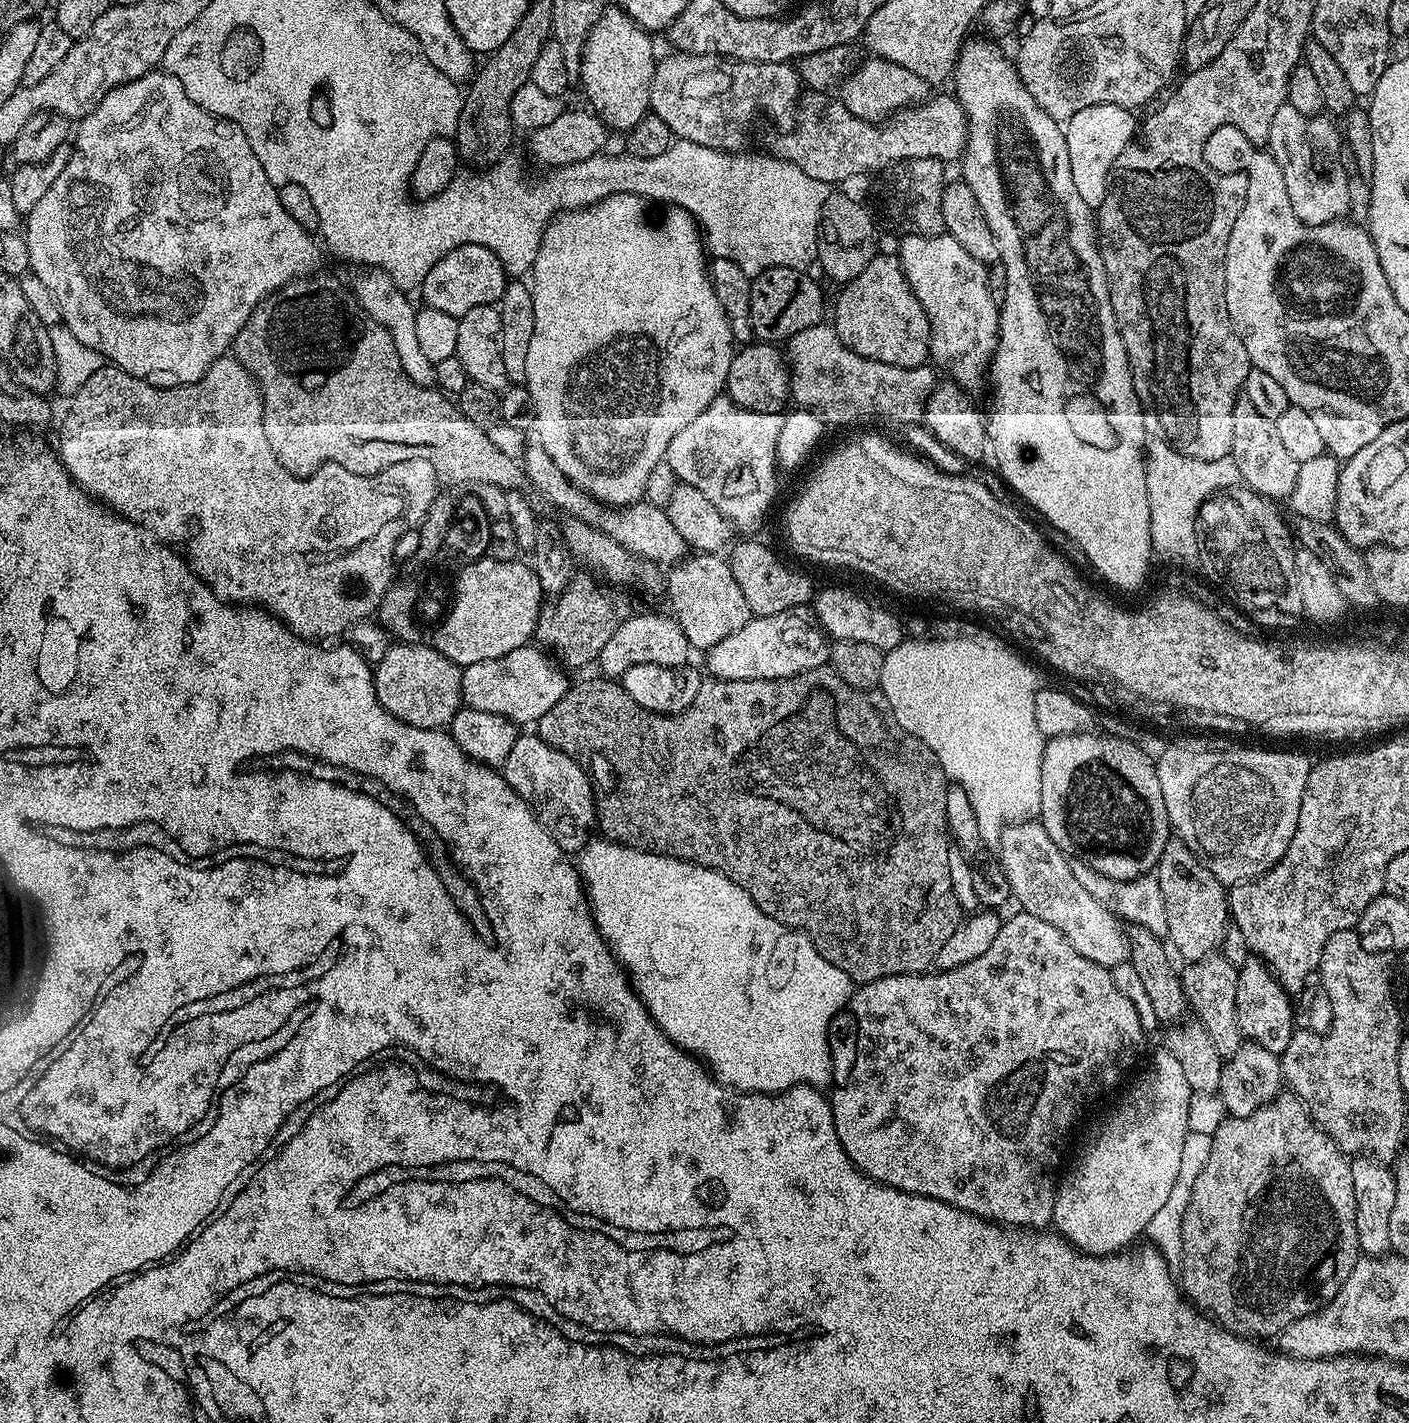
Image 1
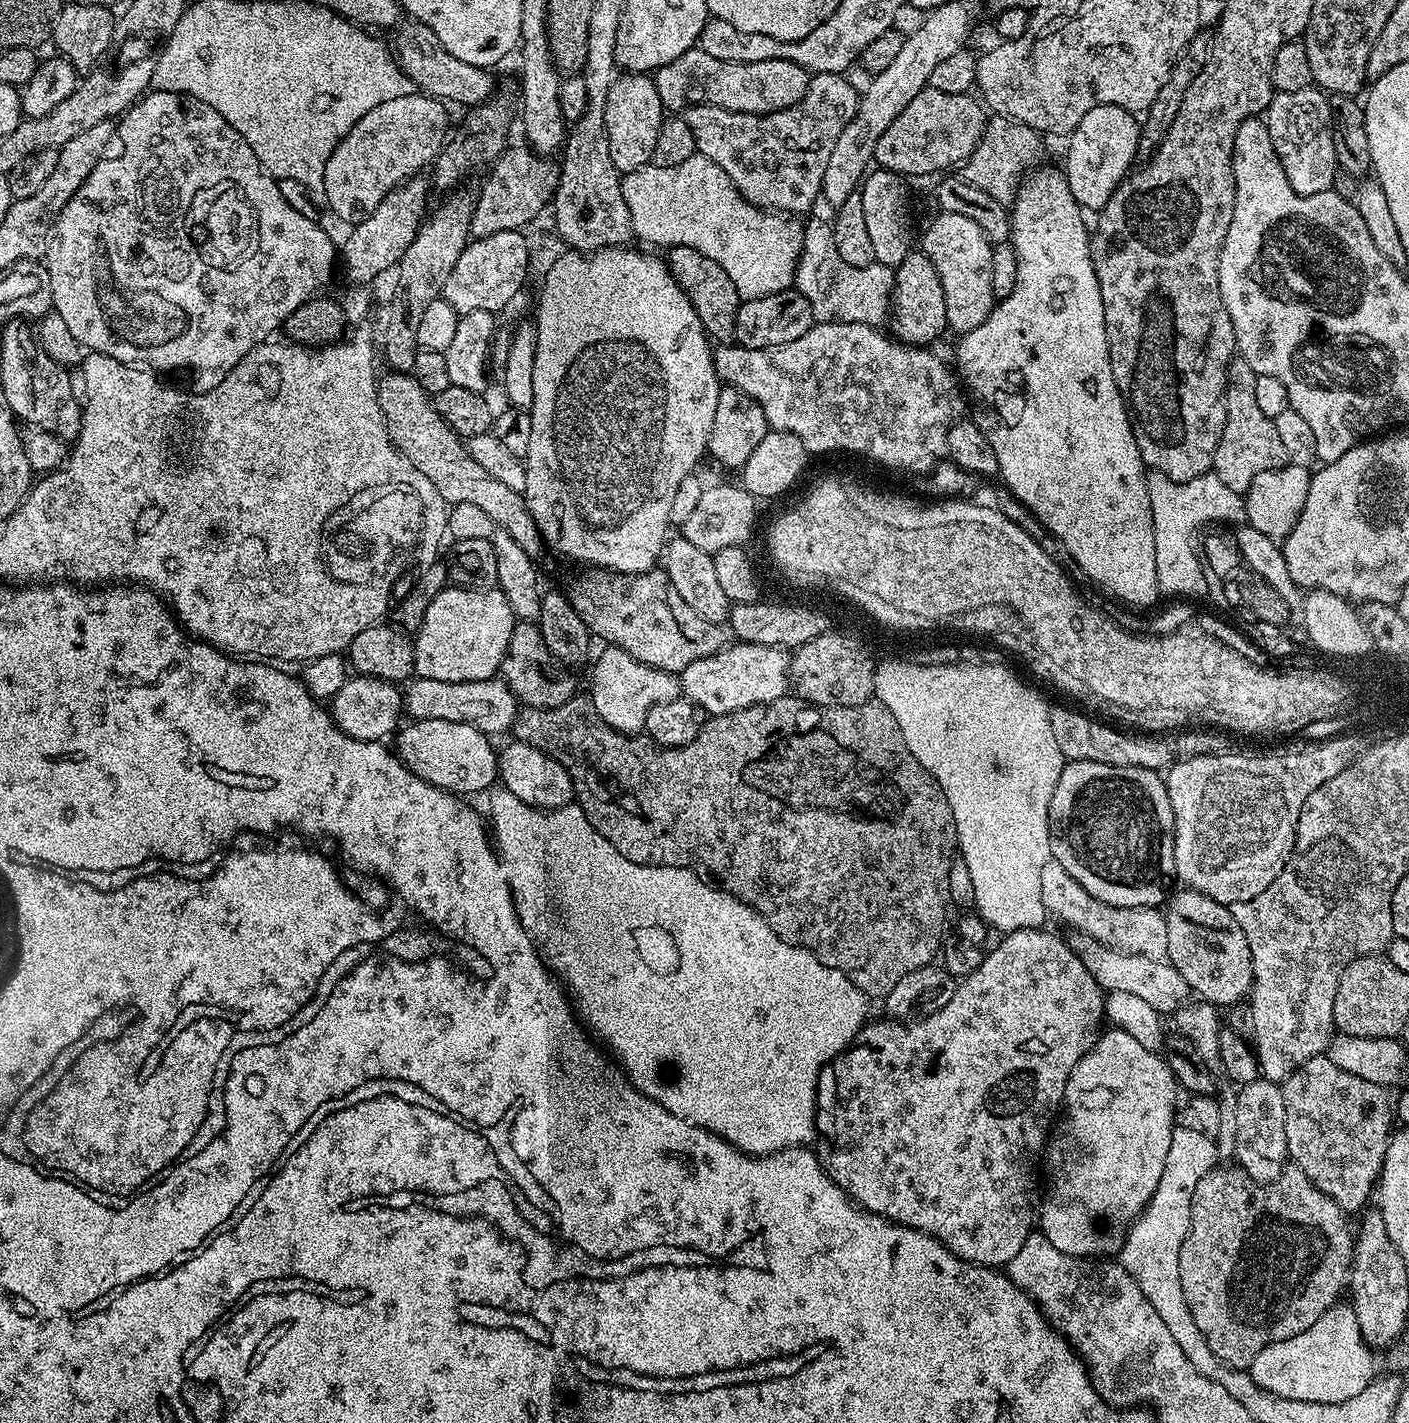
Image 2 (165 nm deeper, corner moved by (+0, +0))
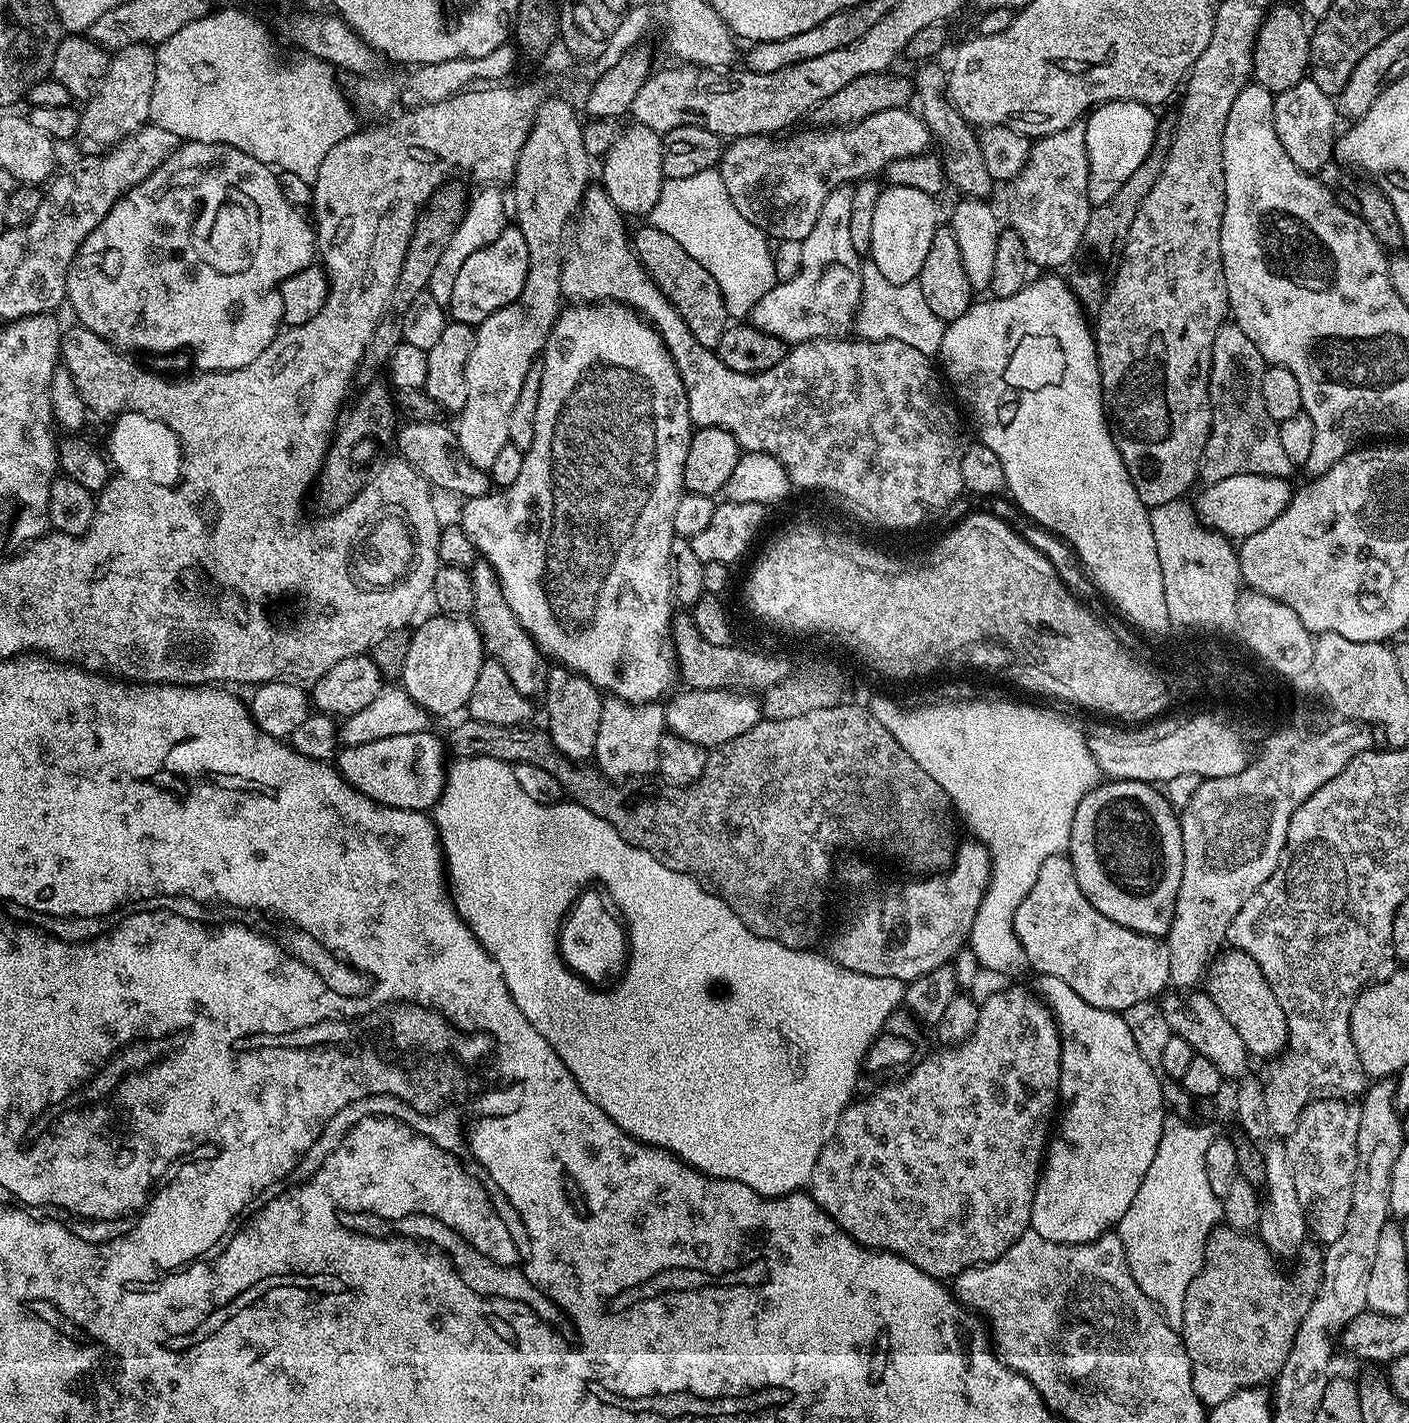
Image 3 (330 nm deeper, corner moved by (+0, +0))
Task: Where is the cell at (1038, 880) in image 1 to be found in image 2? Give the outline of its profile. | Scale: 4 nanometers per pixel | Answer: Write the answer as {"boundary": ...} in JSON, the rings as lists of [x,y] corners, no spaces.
{"boundary":[[[1083,934],[1075,938],[1077,940],[1071,941],[1073,950],[1105,993],[1123,990],[1126,994],[1134,994],[1144,999],[1150,1006],[1154,1006],[1154,1010],[1162,1014],[1168,1014],[1168,1012],[1175,1014],[1189,1003],[1190,989],[1186,979],[1182,978],[1182,975],[1167,959],[1155,956],[1130,956],[1116,951],[1115,948],[1109,948],[1106,944],[1099,944],[1091,936]]]}

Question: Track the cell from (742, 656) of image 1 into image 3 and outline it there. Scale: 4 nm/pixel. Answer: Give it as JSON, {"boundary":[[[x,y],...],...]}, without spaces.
{"boundary":[[[693,688],[683,691],[680,693],[677,691],[667,701],[664,723],[671,735],[686,738],[686,742],[694,742],[703,748],[709,750],[718,748],[720,745],[738,738],[738,734],[746,734],[746,730],[750,730],[762,718],[761,701],[755,695],[730,692],[727,688],[718,690]]]}

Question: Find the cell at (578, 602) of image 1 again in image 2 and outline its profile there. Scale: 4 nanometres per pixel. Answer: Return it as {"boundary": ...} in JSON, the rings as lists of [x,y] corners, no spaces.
{"boundary":[[[532,622],[516,623],[510,634],[510,646],[500,664],[499,675],[521,705],[529,708],[562,706],[577,695],[576,680],[568,673],[571,671],[555,672],[552,668],[544,668],[544,660],[546,661],[546,649],[539,627]]]}

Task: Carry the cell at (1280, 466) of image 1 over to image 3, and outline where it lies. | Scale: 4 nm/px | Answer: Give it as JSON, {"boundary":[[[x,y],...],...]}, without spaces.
{"boundary":[[[1226,322],[1214,334],[1214,350],[1212,351],[1212,369],[1208,379],[1208,400],[1212,403],[1212,429],[1206,438],[1206,450],[1200,459],[1201,481],[1213,484],[1222,482],[1222,478],[1234,478],[1234,474],[1262,474],[1263,476],[1291,477],[1294,465],[1282,446],[1282,438],[1278,438],[1279,423],[1266,410],[1266,402],[1262,402],[1262,374],[1266,361],[1242,334],[1242,330],[1234,322]]]}

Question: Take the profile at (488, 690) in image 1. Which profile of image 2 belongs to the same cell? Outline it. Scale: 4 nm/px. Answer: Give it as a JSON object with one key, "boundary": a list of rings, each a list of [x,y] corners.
{"boundary":[[[416,678],[407,688],[402,696],[402,704],[412,720],[442,718],[446,722],[466,722],[478,730],[495,734],[507,733],[518,718],[517,698],[500,678],[478,682],[434,682],[434,678]]]}

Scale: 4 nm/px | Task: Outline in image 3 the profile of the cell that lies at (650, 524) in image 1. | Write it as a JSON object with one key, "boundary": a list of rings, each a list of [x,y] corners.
{"boundary":[[[418,421],[405,423],[395,433],[396,448],[399,455],[411,468],[416,469],[433,489],[441,488],[444,492],[453,492],[459,498],[486,496],[490,491],[490,476],[485,469],[474,466],[462,454],[458,438],[451,427],[444,422]]]}

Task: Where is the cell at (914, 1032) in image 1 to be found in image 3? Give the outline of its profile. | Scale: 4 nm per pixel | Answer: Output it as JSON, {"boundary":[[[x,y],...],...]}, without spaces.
{"boundary":[[[1009,986],[994,994],[979,1005],[977,1025],[968,1040],[959,1046],[944,1046],[931,1056],[925,1055],[899,1080],[893,1080],[877,1087],[868,1101],[857,1099],[849,1104],[840,1116],[836,1132],[828,1147],[822,1150],[812,1171],[810,1195],[812,1201],[829,1216],[850,1238],[854,1238],[864,1248],[874,1248],[881,1252],[892,1252],[906,1258],[918,1270],[937,1278],[954,1278],[958,1273],[974,1268],[978,1264],[988,1264],[996,1260],[1018,1237],[1029,1231],[1032,1223],[1032,1203],[1036,1184],[1040,1181],[1040,1169],[1046,1155],[1045,1146],[1050,1139],[1050,1129],[1054,1124],[1054,1113],[1058,1108],[1060,1095],[1060,1032],[1056,1029],[1056,1019],[1042,1003],[1035,991]]]}

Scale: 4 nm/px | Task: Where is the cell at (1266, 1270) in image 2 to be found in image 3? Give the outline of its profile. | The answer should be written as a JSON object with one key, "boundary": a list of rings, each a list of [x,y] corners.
{"boundary":[[[1217,1226],[1209,1234],[1204,1247],[1204,1264],[1186,1290],[1182,1310],[1182,1339],[1192,1367],[1194,1394],[1205,1406],[1226,1402],[1226,1398],[1238,1390],[1267,1385],[1279,1376],[1294,1346],[1302,1318],[1306,1318],[1318,1294],[1320,1275],[1324,1272],[1321,1257],[1306,1252],[1299,1257],[1300,1265],[1293,1270],[1292,1276],[1280,1280],[1277,1261],[1263,1240],[1227,1226]]]}

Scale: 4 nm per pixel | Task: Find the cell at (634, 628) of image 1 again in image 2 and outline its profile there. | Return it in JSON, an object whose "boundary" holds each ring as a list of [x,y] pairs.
{"boundary":[[[611,646],[596,660],[592,668],[592,692],[590,699],[594,710],[616,732],[636,734],[644,727],[646,714],[656,704],[681,699],[680,677],[675,672],[651,668],[638,662],[626,650]]]}

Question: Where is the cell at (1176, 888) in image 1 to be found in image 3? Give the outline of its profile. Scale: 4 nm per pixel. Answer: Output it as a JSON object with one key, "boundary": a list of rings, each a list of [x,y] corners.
{"boundary":[[[1233,948],[1225,950],[1227,951],[1224,954],[1219,953],[1209,965],[1204,979],[1205,992],[1218,1006],[1218,1010],[1225,1015],[1227,1022],[1241,1035],[1243,1045],[1246,1046],[1251,1057],[1256,1058],[1258,1056],[1268,1060],[1281,1055],[1288,1044],[1289,1026],[1282,1011],[1282,1006],[1279,1005],[1278,998],[1274,995],[1274,990],[1266,981],[1266,976],[1262,974],[1261,967],[1248,954]]]}

